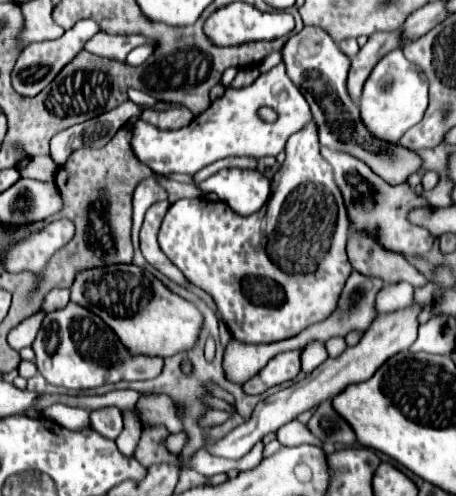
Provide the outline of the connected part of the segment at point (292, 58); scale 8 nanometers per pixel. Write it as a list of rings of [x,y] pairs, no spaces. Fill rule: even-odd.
[[[304,26],[298,34],[290,36],[282,52],[284,52],[284,64],[288,68],[288,76],[300,88],[300,92],[304,94],[304,98],[312,108],[312,116],[318,126],[318,138],[322,146],[356,156],[388,184],[402,184],[408,180],[410,174],[420,172],[422,158],[414,150],[372,136],[364,126],[364,122],[360,120],[360,106],[356,100],[352,100],[346,88],[350,58],[342,54],[342,50],[334,44],[334,40],[326,30],[318,26]]]

